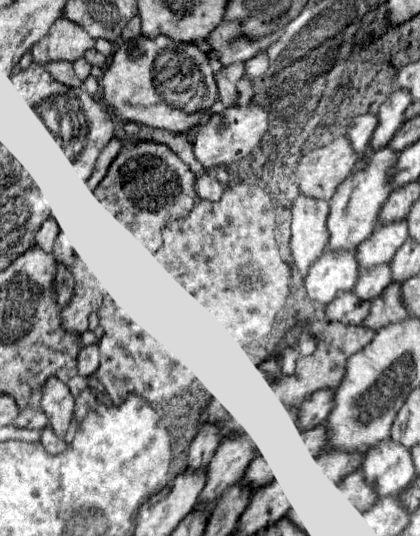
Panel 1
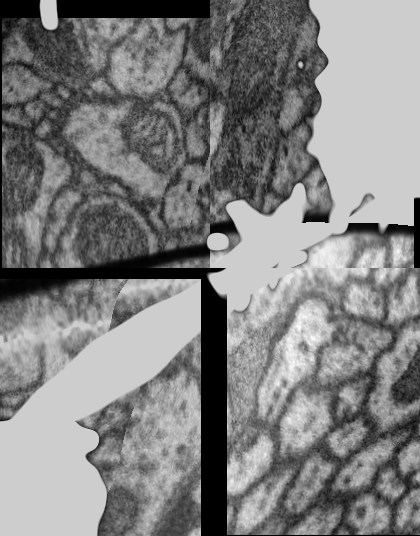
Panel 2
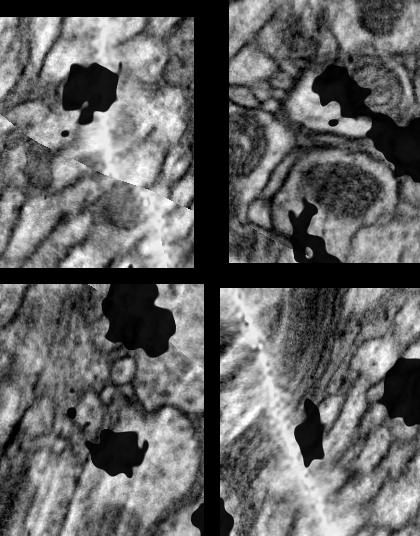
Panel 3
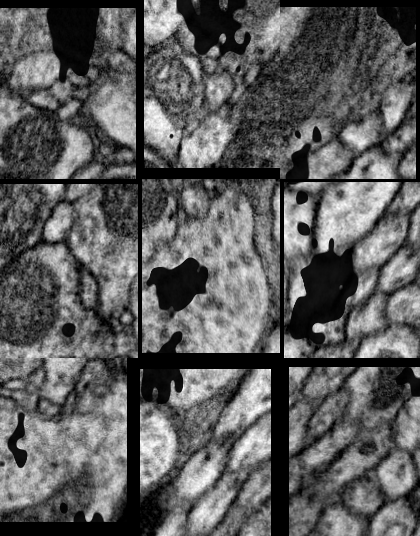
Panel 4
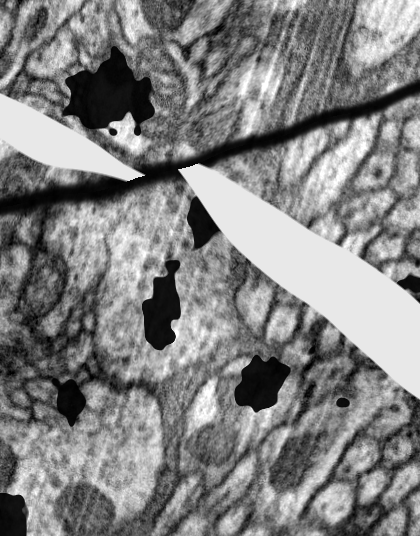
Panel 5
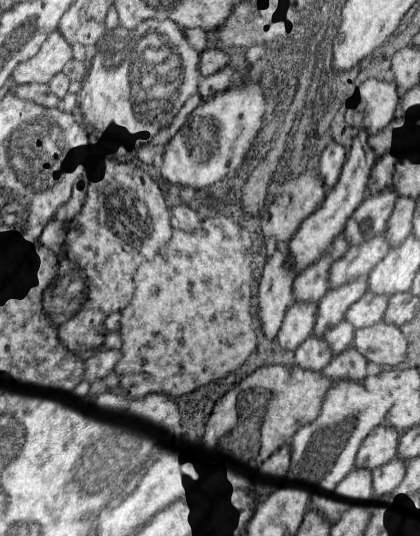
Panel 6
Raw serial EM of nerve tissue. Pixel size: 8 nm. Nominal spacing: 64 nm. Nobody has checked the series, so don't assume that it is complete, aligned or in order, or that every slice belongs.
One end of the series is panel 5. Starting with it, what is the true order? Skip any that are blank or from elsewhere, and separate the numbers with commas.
5, 6, 3, 1, 2, 4

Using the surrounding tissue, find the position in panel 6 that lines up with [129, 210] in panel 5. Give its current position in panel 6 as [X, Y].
[149, 254]

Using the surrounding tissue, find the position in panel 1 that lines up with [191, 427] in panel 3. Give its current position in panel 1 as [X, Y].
[155, 415]

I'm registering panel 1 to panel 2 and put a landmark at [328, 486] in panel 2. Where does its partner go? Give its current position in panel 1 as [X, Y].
[253, 500]

